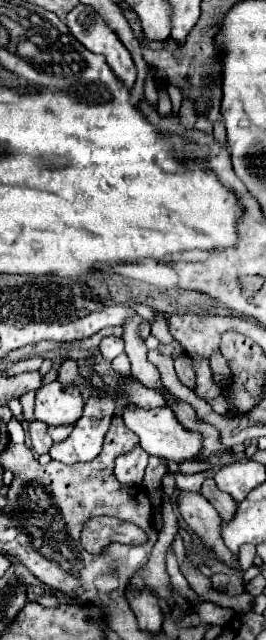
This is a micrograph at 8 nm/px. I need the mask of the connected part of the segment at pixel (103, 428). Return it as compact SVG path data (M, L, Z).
M115 393L91 395L85 403L81 419L75 423L71 435L51 447L49 455L61 463L91 461L101 451L103 437L111 425L115 409Z

